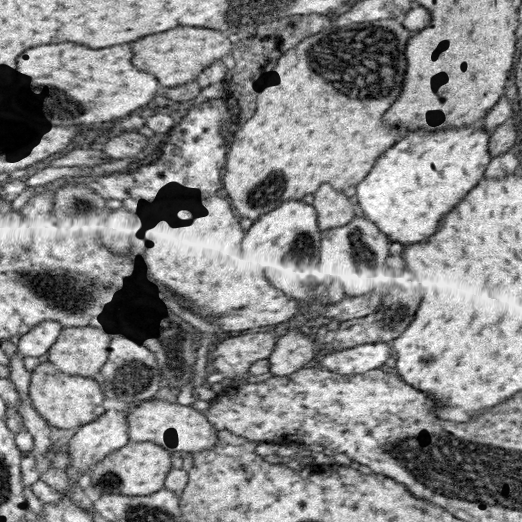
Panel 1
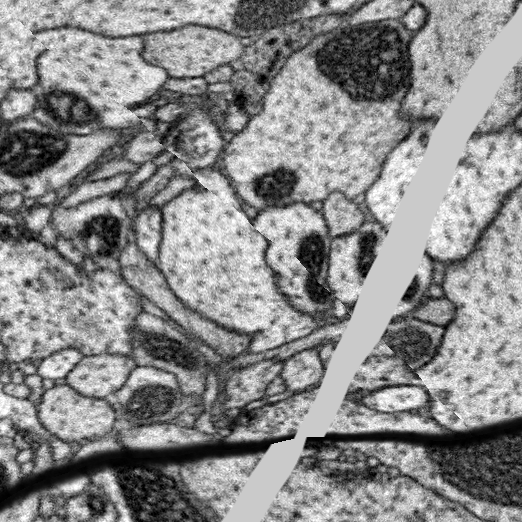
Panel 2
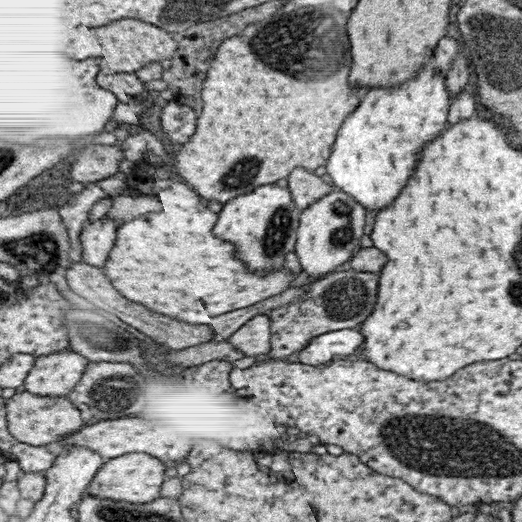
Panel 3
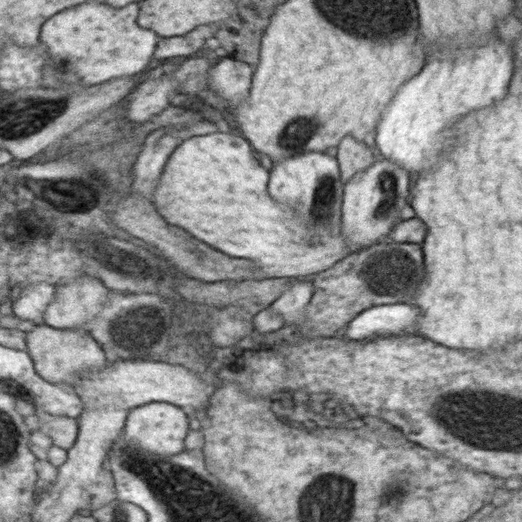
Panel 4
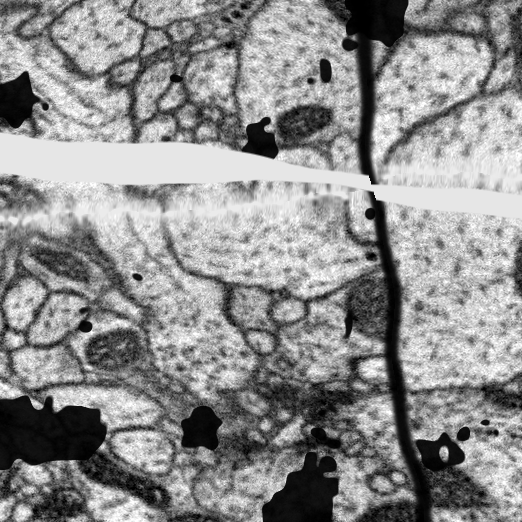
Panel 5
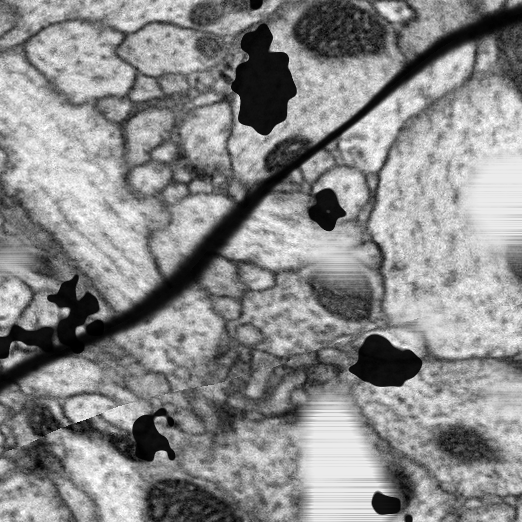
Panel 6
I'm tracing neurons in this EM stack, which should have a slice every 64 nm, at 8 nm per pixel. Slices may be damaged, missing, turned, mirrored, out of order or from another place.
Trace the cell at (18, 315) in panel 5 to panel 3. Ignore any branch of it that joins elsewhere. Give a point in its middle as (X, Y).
(12, 373)

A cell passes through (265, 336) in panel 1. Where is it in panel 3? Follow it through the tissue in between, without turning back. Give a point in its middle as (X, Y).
(205, 383)

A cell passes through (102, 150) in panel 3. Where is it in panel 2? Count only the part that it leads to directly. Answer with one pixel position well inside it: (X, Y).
(149, 145)

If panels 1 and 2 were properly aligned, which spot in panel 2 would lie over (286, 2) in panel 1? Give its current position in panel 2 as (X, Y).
(298, 5)

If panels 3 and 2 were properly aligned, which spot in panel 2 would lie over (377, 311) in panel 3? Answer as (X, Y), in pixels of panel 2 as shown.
(439, 363)

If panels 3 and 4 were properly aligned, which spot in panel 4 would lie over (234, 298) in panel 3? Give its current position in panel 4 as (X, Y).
(279, 265)

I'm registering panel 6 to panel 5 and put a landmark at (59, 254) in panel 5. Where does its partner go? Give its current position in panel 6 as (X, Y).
(40, 258)

